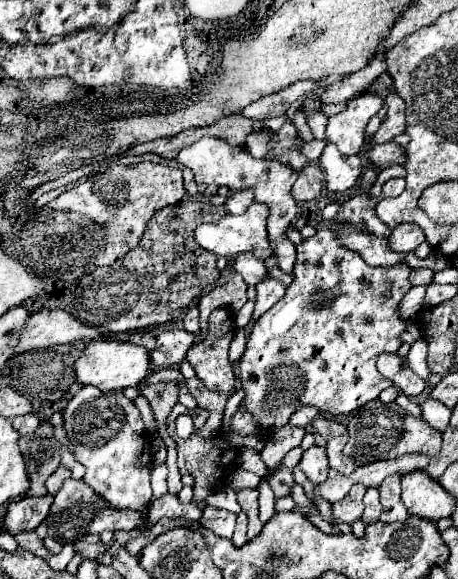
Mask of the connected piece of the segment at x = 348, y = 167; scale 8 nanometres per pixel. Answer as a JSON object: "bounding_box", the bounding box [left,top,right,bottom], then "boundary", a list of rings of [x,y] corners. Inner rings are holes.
{"bounding_box":[318,144,364,192],"boundary":[[[326,144],[318,166],[326,174],[326,188],[330,192],[346,192],[348,188],[356,186],[358,176],[362,174],[364,162],[360,156],[344,156],[336,150],[334,144]]]}

